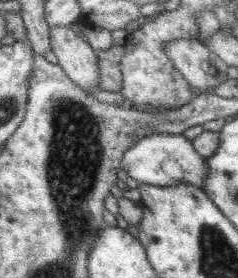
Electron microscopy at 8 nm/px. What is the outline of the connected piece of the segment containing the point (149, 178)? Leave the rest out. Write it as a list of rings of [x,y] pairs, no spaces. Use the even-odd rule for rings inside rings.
[[[152,133],[140,137],[124,152],[121,169],[139,184],[168,186],[182,182],[201,188],[207,176],[207,162],[183,134]]]

